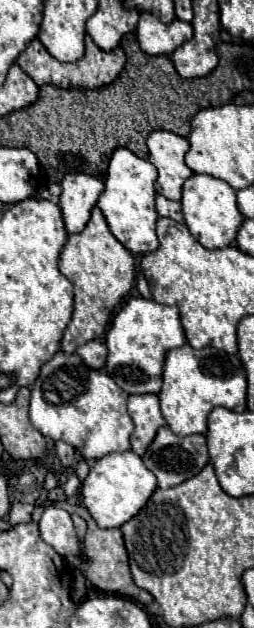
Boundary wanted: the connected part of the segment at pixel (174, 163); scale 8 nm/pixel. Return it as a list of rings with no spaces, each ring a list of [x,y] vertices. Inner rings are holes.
[[[154,131],[148,137],[148,149],[148,161],[158,169],[156,191],[166,199],[180,201],[182,185],[192,175],[184,163],[184,155],[190,149],[188,139],[168,131]]]

